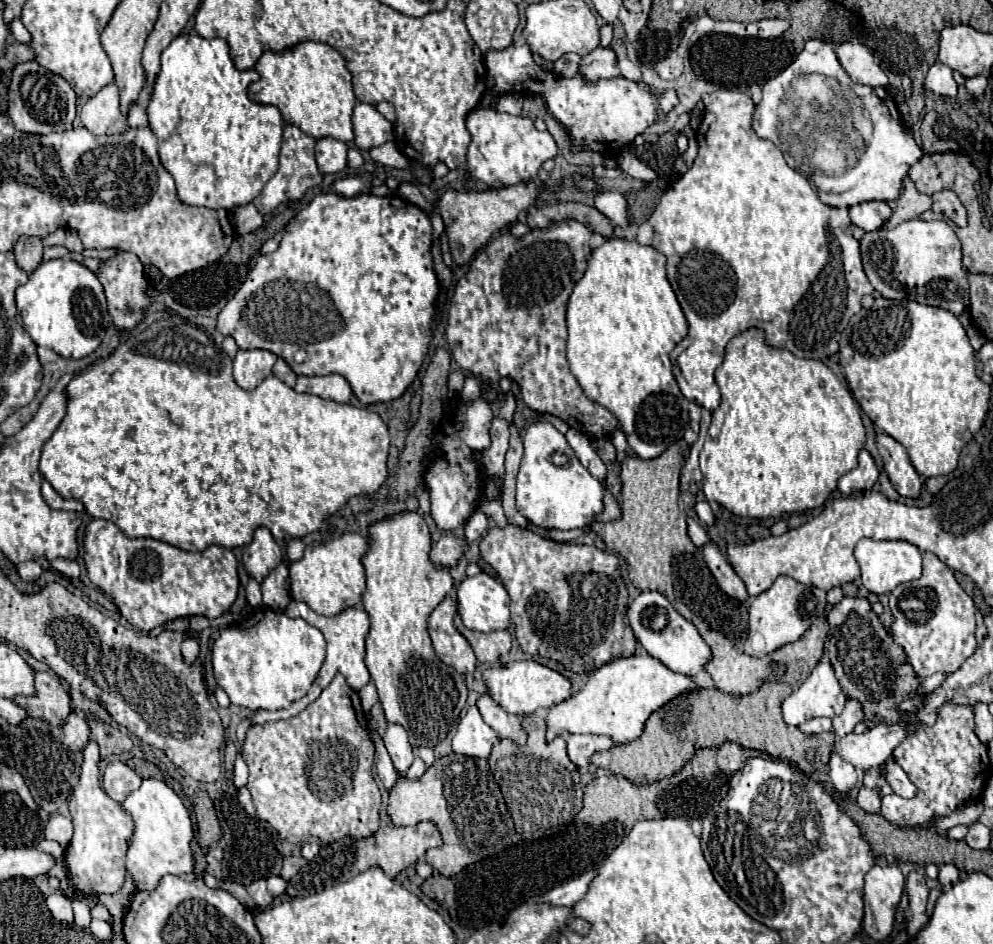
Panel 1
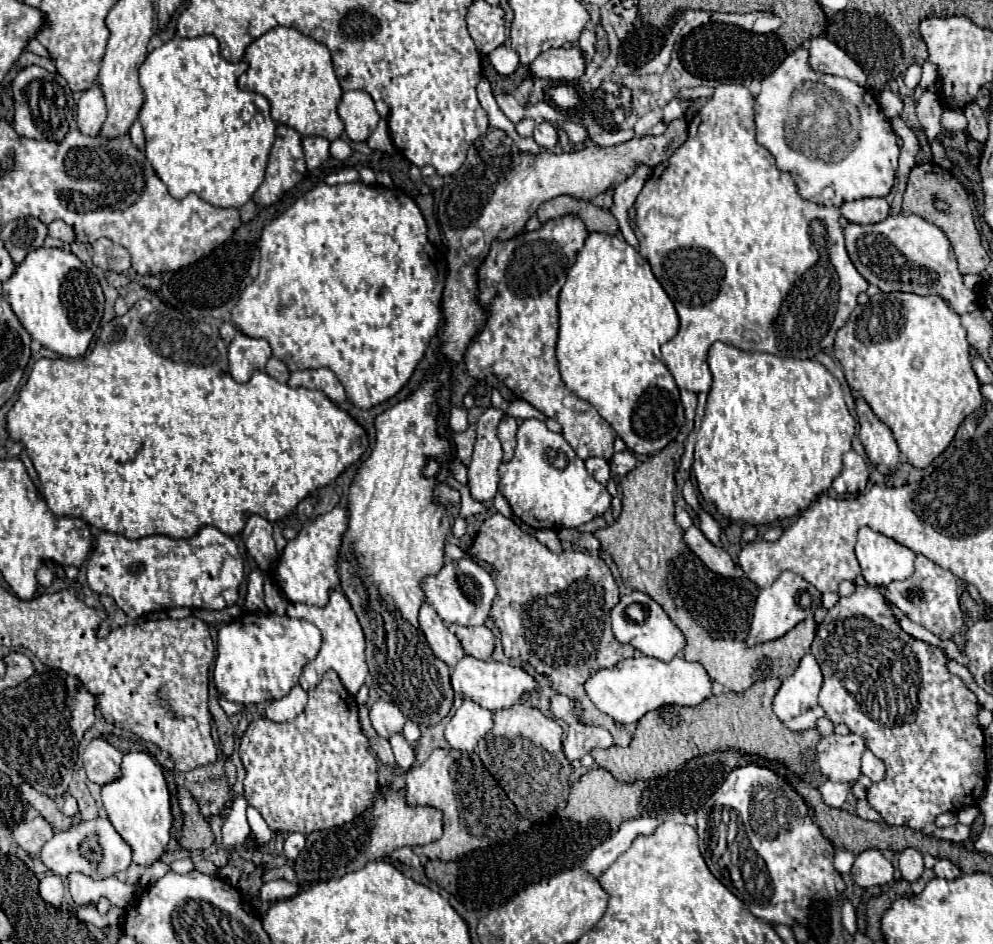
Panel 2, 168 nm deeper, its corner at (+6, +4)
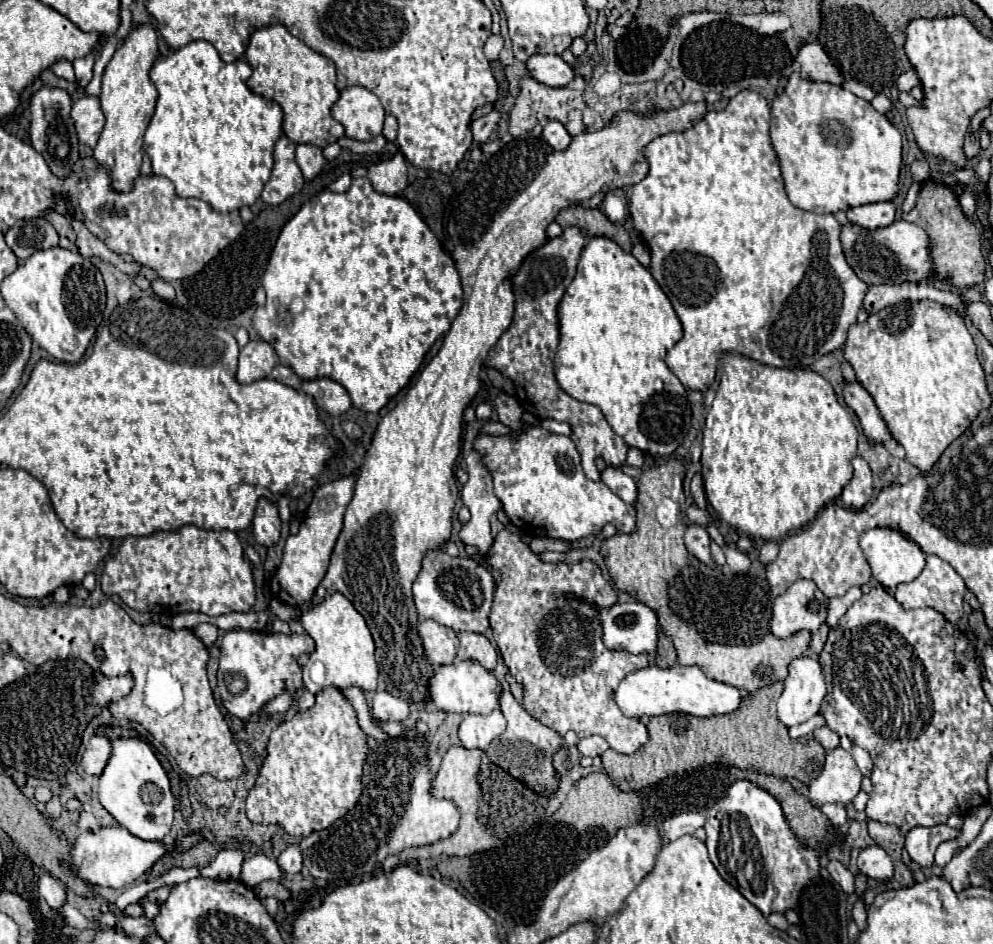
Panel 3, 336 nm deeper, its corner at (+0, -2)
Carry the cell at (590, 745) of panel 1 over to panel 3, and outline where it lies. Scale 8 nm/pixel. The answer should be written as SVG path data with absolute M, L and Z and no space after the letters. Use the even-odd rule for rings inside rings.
M583 737L577 745L577 749L581 751L581 755L585 757L597 757L601 753L605 753L609 749L609 743L603 737Z

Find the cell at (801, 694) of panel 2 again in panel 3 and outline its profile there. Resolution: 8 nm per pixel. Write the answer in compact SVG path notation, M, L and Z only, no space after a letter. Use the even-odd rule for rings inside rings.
M799 657L789 665L789 677L785 679L785 689L777 701L779 721L785 727L805 723L819 713L825 699L827 685L817 659Z

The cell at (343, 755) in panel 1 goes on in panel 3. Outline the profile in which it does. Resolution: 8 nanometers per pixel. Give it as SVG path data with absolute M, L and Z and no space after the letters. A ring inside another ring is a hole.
M325 687L309 711L297 713L293 719L283 721L271 733L267 743L267 757L259 771L257 783L247 797L247 817L255 823L277 823L285 829L285 833L293 837L307 837L313 831L323 831L337 819L343 819L359 803L363 793L363 767L367 757L367 735L357 723L353 705L337 687Z

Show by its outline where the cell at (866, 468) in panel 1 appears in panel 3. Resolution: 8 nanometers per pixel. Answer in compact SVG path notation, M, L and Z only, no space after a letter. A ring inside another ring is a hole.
M855 457L851 461L853 465L853 479L845 485L843 489L843 503L851 509L861 509L873 495L873 481L871 481L871 469L867 465L865 459L861 457Z

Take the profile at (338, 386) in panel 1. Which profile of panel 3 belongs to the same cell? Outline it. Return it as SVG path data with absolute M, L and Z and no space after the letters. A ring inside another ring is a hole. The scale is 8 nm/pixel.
M329 377L303 381L299 391L311 395L315 399L317 407L327 411L329 415L341 415L351 407L351 399L349 399L349 393L345 391L345 387Z

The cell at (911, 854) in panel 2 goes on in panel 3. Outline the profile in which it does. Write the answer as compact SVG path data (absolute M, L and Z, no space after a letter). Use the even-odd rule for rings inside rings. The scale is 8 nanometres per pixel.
M947 825L939 827L915 827L915 831L909 831L905 835L905 849L909 857L919 865L919 867L931 867L933 865L933 855L937 847L945 841L951 841L959 837L959 829L951 829Z

